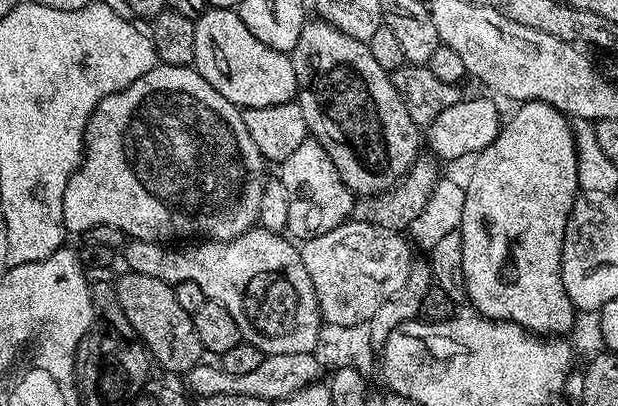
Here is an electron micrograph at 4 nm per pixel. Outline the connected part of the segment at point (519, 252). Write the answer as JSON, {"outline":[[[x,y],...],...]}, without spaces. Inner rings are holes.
{"outline":[[[525,101],[516,109],[519,110],[502,122],[501,127],[509,127],[509,129],[500,128],[497,139],[493,139],[493,143],[489,143],[489,147],[485,147],[474,158],[475,166],[471,169],[471,178],[465,181],[465,211],[461,215],[458,231],[461,235],[461,255],[465,255],[467,301],[475,308],[472,310],[480,317],[486,317],[492,321],[511,321],[514,325],[520,325],[528,333],[567,335],[567,332],[575,325],[577,310],[573,307],[569,295],[565,295],[565,283],[561,279],[561,255],[563,254],[567,220],[575,198],[581,192],[579,188],[579,151],[575,148],[573,125],[568,114],[553,108],[544,101]]]}

